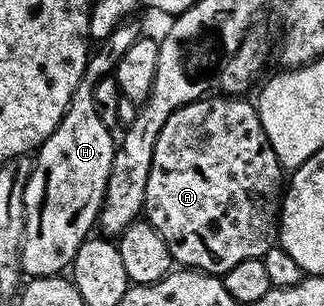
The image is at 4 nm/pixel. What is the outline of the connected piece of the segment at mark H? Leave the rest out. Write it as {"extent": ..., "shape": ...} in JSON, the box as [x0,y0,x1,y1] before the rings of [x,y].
{"extent":[20,19,144,277],"shape":[[[134,19],[121,20],[114,27],[109,38],[101,46],[95,47],[98,48],[95,52],[93,49],[89,53],[84,74],[72,94],[70,105],[66,107],[61,122],[56,126],[53,134],[42,143],[42,147],[37,149],[36,155],[33,157],[34,169],[30,172],[28,186],[24,190],[26,221],[20,250],[22,271],[27,277],[57,276],[65,273],[73,265],[80,246],[93,233],[90,231],[93,230],[94,223],[98,220],[98,211],[100,213],[103,211],[108,174],[112,170],[112,158],[116,147],[116,136],[112,129],[104,126],[104,122],[100,122],[100,114],[96,114],[94,87],[96,82],[100,82],[104,77],[113,73],[124,50],[128,50],[128,46],[132,46],[132,42],[136,42],[138,37],[143,35],[144,28],[142,28],[141,22]]]}

